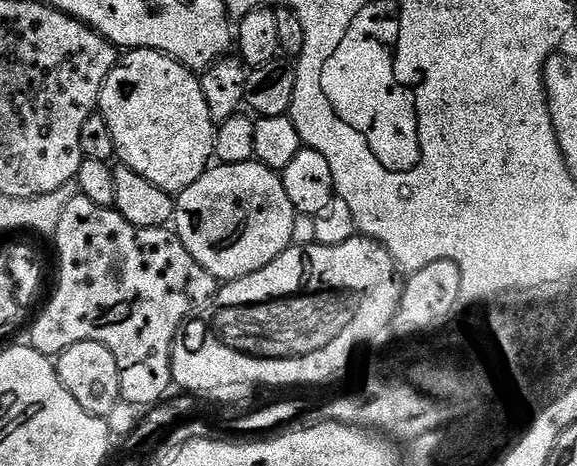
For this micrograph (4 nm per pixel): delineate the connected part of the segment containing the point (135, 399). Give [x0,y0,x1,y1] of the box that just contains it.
[30,194,217,409]

